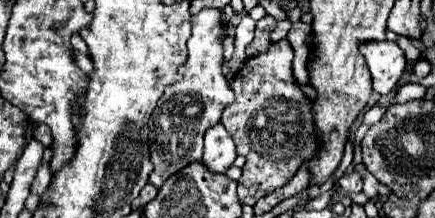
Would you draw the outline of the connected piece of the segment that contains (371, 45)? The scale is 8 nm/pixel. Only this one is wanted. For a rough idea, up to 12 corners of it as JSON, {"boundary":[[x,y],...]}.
{"boundary":[[394,42],[360,46],[374,92],[390,94],[406,68]]}

